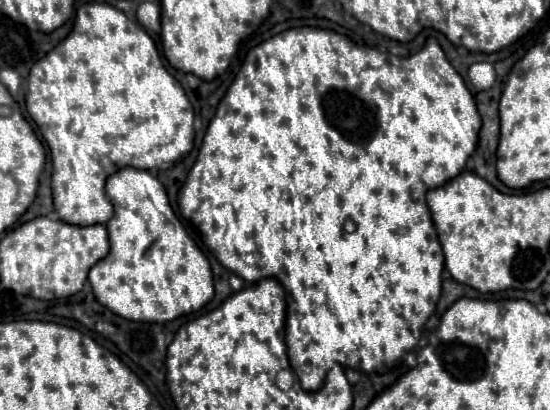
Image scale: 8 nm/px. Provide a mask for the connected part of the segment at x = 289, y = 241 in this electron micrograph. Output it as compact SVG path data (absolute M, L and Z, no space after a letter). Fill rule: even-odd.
M301 26L279 32L269 40L253 46L245 54L241 70L237 72L233 84L229 86L227 94L217 106L215 116L209 122L199 156L193 168L189 170L185 184L179 190L177 204L181 216L197 226L205 246L227 270L235 272L251 284L263 278L277 278L281 282L287 296L287 356L293 372L297 374L305 390L319 390L333 364L363 372L383 372L395 366L407 350L417 346L423 324L437 306L441 294L441 272L445 262L431 220L431 212L425 202L425 192L433 186L443 186L465 168L467 158L475 152L479 128L481 118L473 96L467 90L463 78L445 58L435 38L427 38L425 50L419 50L411 56L393 56L369 46L359 46L347 36L337 34L333 30ZM347 218L355 222L355 232L351 234L343 230Z

